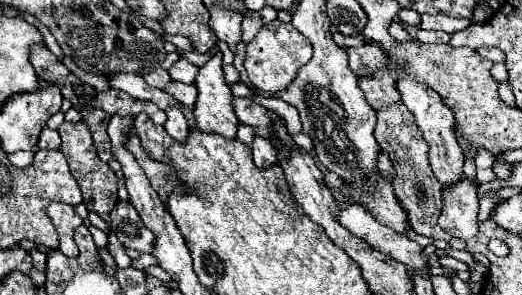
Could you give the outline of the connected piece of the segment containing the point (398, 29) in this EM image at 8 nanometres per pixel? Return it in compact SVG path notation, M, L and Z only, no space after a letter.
M392 21L392 25L390 25L390 35L398 41L398 43L418 43L418 45L422 45L418 39L414 39L408 31L406 31L406 27L402 27L398 21Z

